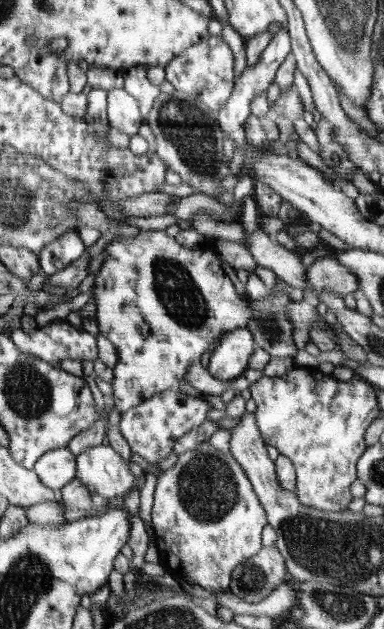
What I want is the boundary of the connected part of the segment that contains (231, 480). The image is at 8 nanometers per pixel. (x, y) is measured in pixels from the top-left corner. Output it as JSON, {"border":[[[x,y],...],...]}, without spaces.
{"border":[[[208,441],[178,456],[176,465],[159,475],[151,519],[160,563],[166,572],[178,580],[191,579],[209,593],[234,592],[232,579],[235,567],[260,553],[261,531],[267,525],[261,499],[242,465],[230,452],[219,451]]]}

